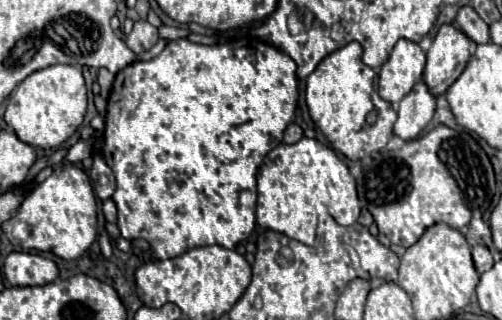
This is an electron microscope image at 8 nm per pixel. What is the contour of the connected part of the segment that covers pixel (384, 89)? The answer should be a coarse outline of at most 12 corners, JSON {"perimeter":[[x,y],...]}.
{"perimeter":[[401,39],[379,73],[379,95],[397,105],[421,79],[425,53]]}

